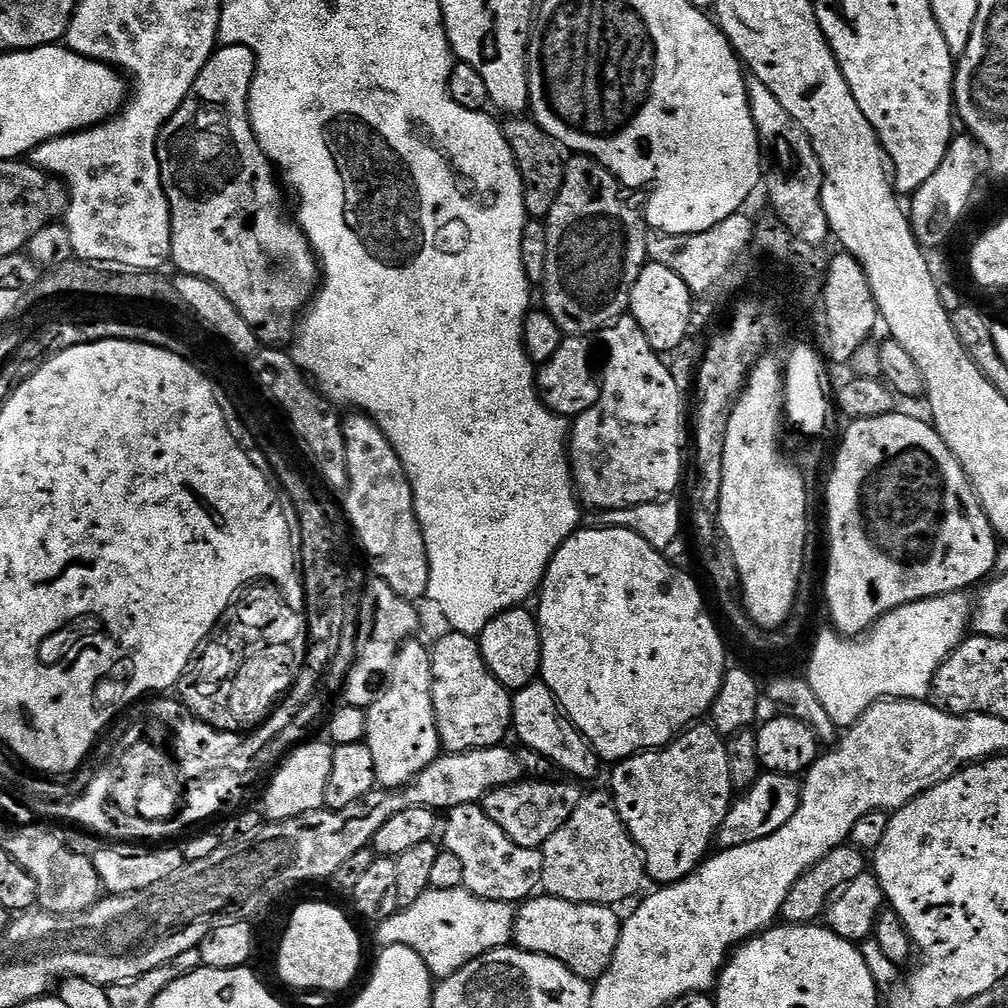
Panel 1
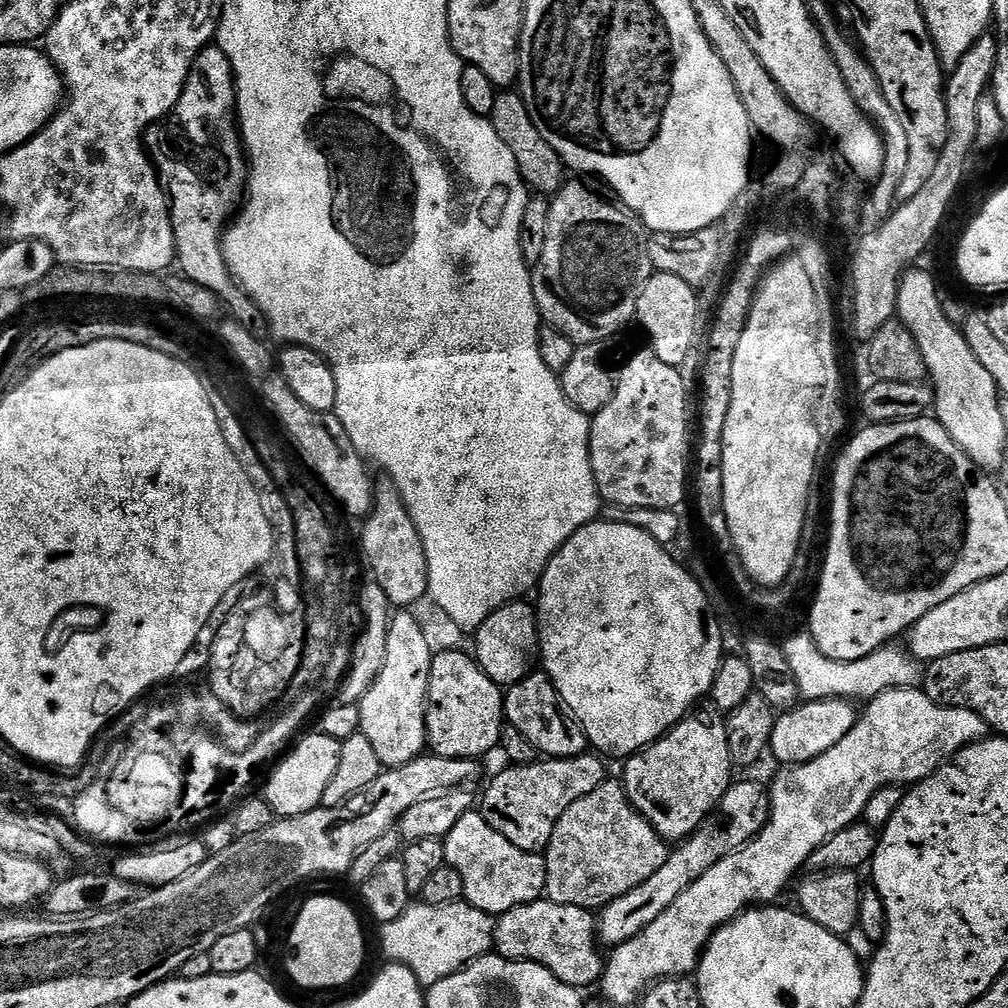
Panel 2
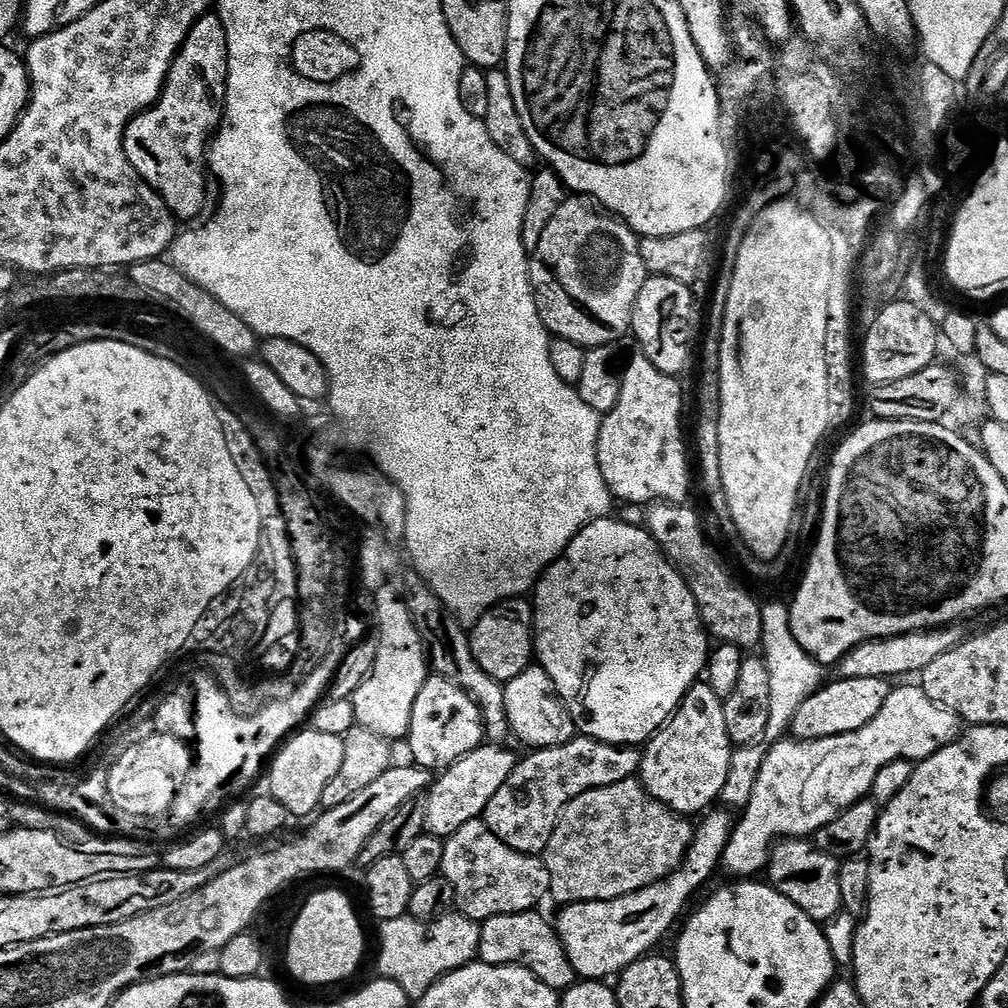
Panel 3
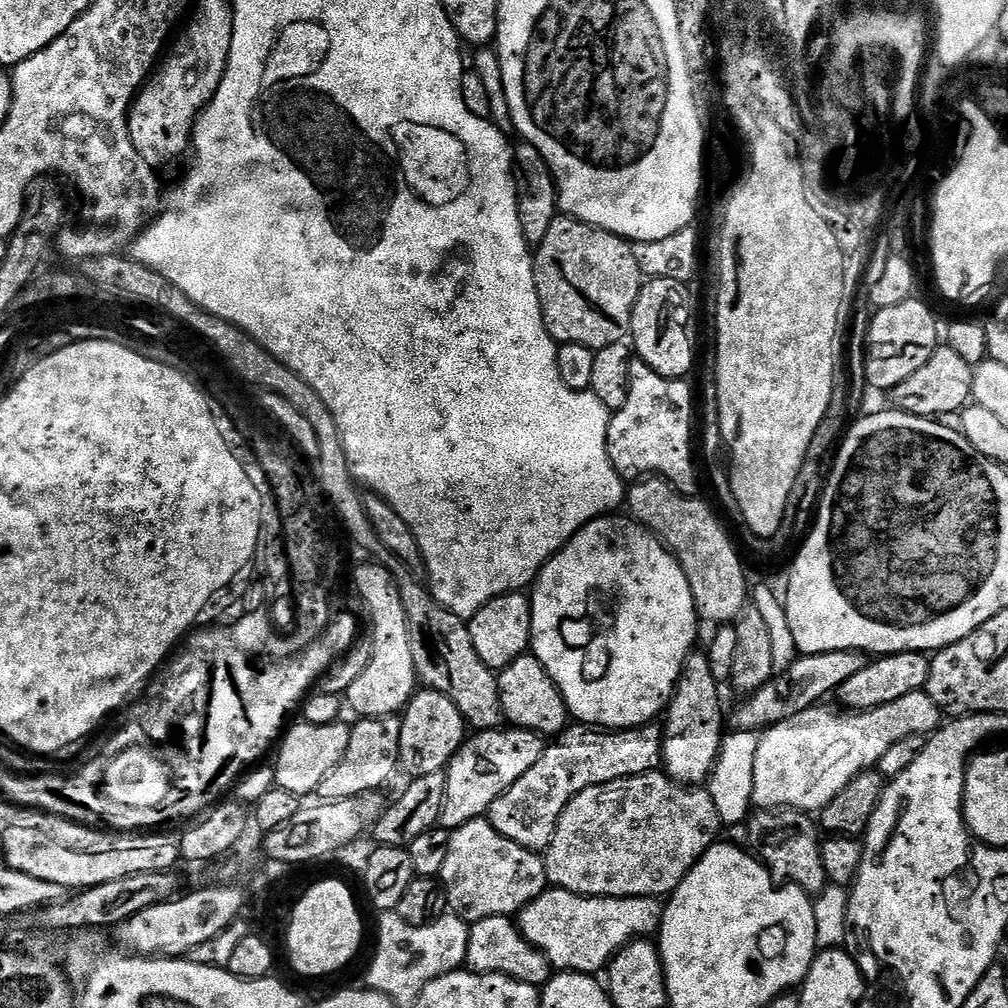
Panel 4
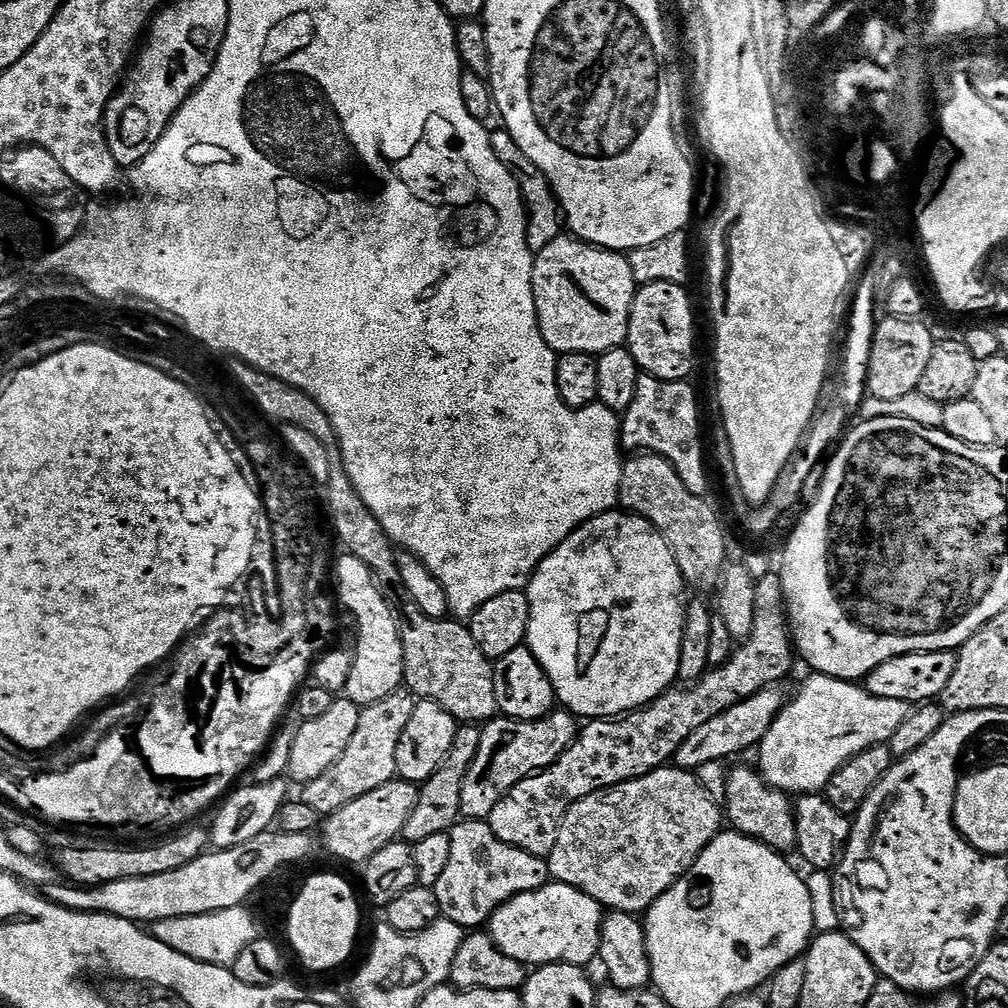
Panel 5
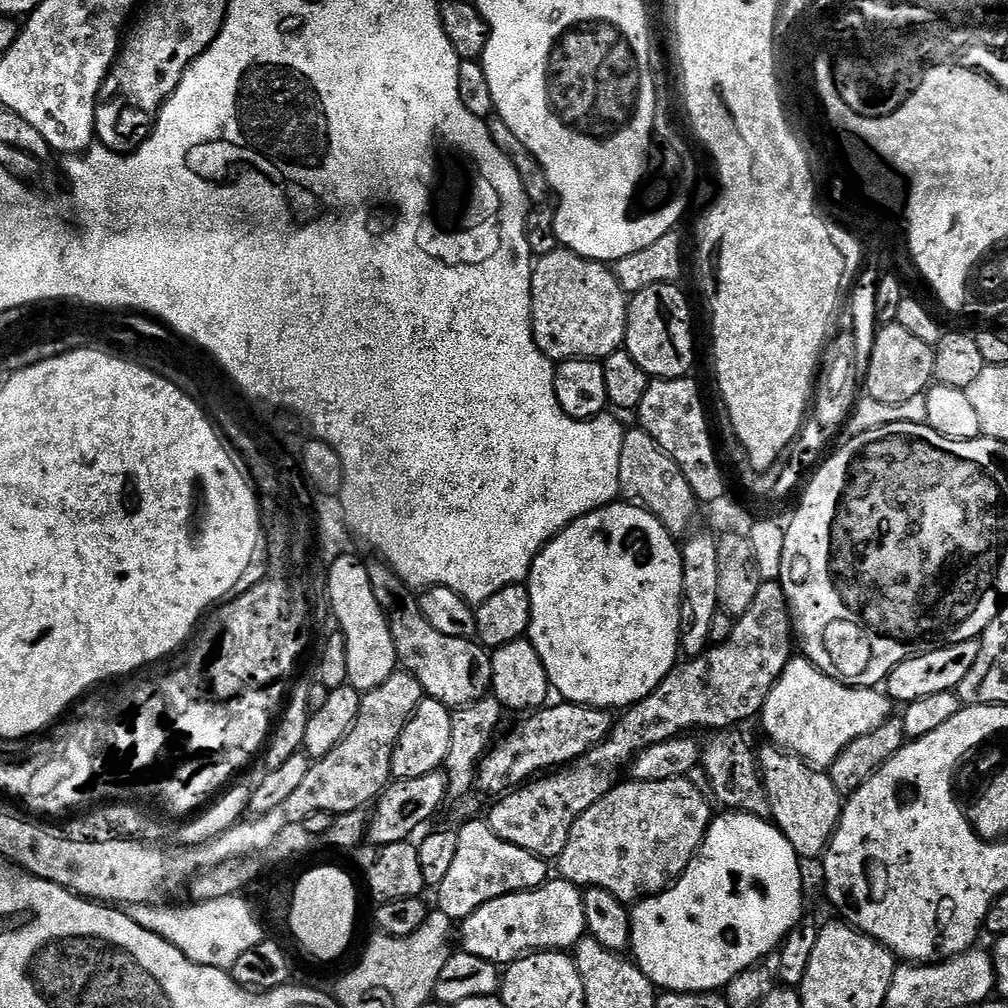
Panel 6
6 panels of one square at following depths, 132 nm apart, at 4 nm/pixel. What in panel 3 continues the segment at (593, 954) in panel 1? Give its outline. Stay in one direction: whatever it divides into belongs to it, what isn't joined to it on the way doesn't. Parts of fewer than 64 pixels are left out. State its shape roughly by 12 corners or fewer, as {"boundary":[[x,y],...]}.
{"boundary":[[540,910],[480,924],[479,959],[567,990],[576,970]]}

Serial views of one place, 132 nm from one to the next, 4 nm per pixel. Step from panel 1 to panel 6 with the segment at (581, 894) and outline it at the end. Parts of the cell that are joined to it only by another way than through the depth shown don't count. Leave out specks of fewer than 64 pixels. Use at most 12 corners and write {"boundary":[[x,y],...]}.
{"boundary":[[685,778],[617,783],[559,879],[632,906],[688,869],[714,808]]}

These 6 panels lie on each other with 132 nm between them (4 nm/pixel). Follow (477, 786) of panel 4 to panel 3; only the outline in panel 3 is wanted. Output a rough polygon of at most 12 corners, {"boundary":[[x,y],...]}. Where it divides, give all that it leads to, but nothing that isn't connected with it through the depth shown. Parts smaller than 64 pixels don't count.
{"boundary":[[485,742],[426,792],[425,833],[481,819],[517,763]]}

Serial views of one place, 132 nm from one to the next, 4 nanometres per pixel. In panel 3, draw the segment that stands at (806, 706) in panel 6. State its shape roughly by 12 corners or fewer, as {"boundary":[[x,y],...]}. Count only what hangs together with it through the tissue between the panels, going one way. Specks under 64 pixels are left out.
{"boundary":[[896,686],[862,730],[775,741],[724,848],[759,877],[871,793],[878,770],[961,735]]}

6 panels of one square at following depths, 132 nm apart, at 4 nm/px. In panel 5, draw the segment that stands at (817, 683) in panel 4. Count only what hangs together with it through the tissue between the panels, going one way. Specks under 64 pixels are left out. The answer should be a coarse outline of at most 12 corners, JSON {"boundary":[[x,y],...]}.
{"boundary":[[764,688],[710,718],[678,746],[695,770],[755,749],[785,706]]}

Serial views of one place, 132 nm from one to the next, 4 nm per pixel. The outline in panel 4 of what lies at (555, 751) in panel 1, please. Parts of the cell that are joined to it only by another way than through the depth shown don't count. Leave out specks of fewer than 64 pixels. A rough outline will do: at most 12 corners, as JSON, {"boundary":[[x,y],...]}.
{"boundary":[[542,662],[499,669],[504,719],[545,738],[569,727],[566,702]]}

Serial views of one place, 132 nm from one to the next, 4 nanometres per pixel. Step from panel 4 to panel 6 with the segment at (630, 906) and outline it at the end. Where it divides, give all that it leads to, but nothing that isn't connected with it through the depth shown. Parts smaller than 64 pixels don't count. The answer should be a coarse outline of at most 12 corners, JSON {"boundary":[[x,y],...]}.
{"boundary":[[549,879],[486,902],[459,947],[497,966],[575,949],[584,893]]}

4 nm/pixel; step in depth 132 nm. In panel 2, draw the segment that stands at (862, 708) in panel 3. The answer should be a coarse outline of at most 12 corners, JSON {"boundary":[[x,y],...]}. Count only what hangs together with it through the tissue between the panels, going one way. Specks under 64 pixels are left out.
{"boundary":[[850,700],[781,711],[768,747],[780,766],[838,746],[858,719]]}

